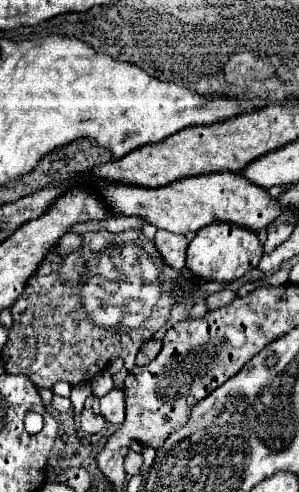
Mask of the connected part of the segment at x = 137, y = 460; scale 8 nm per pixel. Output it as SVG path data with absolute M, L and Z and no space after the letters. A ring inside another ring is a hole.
M131 450L129 456L125 458L125 470L127 470L127 474L137 476L137 474L141 474L141 468L143 468L143 456Z

